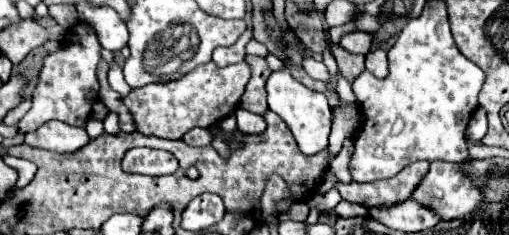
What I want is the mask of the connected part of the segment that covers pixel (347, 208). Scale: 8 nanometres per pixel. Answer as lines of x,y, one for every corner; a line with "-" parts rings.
340,201
340,213
336,213
338,217
364,217
368,213
366,207
350,203
350,201

